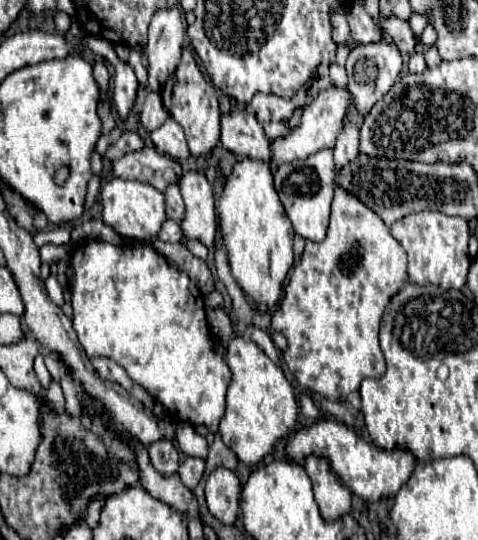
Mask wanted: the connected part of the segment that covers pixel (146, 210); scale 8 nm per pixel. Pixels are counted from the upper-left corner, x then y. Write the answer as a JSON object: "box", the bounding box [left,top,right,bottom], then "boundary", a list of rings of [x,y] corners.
{"box":[101,178,165,240],"boundary":[[[113,178],[113,180],[105,182],[105,186],[101,188],[101,204],[103,204],[103,222],[125,238],[143,240],[143,238],[157,236],[157,232],[161,230],[161,224],[165,220],[163,194],[145,182]]]}

